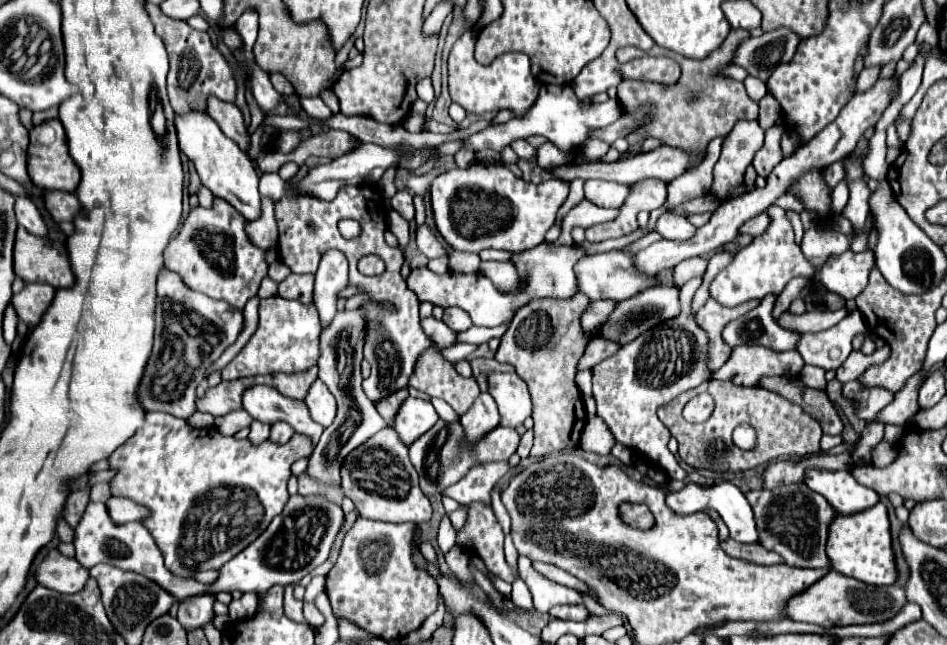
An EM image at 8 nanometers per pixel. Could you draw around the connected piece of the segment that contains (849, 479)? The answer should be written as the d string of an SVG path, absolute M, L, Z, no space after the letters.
M808 467L804 483L820 493L840 515L860 513L880 501L878 493L860 485L850 471L828 471Z

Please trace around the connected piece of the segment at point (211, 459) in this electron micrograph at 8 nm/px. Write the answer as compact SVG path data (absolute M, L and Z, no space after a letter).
M148 413L146 425L128 443L124 443L122 449L112 453L110 467L118 473L110 481L110 487L112 495L128 497L152 509L152 517L146 519L144 525L156 539L166 561L166 569L176 577L192 579L196 571L220 569L230 561L230 557L236 557L244 547L248 547L278 513L282 513L290 497L286 491L292 475L290 465L296 459L310 455L310 451L310 439L298 433L286 445L264 441L254 447L248 439L240 441L226 437L214 427L194 429L184 419L168 413Z

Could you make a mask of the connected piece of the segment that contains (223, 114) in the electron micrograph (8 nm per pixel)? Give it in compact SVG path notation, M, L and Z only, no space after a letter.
M208 97L206 111L218 123L218 127L222 129L222 133L226 137L230 137L232 141L236 141L242 151L248 151L250 137L248 137L248 131L244 127L242 113L240 113L240 109L234 103L218 101L218 97Z

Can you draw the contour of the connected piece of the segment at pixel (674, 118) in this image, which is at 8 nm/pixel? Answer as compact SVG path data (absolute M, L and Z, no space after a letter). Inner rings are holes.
M730 29L726 41L714 53L710 53L710 57L704 57L704 59L686 59L686 57L682 57L674 51L662 49L658 45L652 47L650 51L642 51L636 47L618 49L618 53L616 53L618 61L630 61L630 59L644 57L644 55L666 55L666 57L678 61L682 67L682 75L674 85L662 85L662 83L652 83L652 81L634 81L634 79L624 79L618 85L618 99L622 101L624 111L632 111L648 101L656 105L654 121L646 123L644 127L640 127L632 135L628 135L630 145L644 137L658 137L664 145L670 145L670 147L678 147L678 149L686 149L686 151L702 151L708 147L708 143L716 135L726 137L732 131L736 121L740 121L740 119L754 121L758 117L758 103L748 97L744 85L734 79L724 79L724 77L714 75L718 69L728 67L732 63L736 47L746 37L750 37L748 31ZM690 95L694 95L692 103L688 101Z

